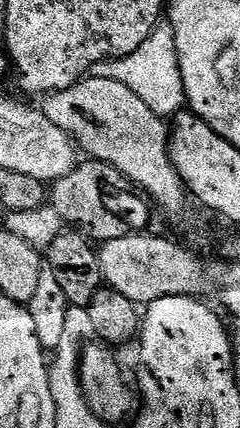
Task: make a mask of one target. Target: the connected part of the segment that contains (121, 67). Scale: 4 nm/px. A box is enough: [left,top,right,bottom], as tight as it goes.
[88,23,186,119]

